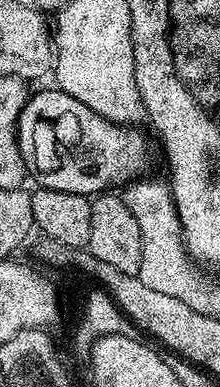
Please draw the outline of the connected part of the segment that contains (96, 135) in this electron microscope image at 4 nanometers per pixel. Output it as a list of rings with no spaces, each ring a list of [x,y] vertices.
[[[59,89],[29,94],[28,103],[22,109],[16,123],[16,139],[20,143],[20,156],[25,172],[46,189],[58,189],[62,193],[78,193],[95,197],[109,189],[120,189],[137,178],[136,131],[132,125],[111,123],[103,119],[94,109],[86,109],[82,101],[70,97]]]

